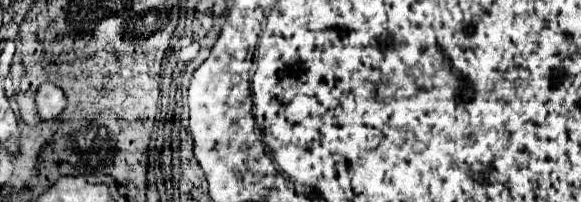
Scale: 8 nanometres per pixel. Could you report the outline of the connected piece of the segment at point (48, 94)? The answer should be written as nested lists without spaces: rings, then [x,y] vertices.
[[[45,82],[39,86],[37,96],[35,96],[35,106],[37,106],[37,114],[41,120],[55,118],[57,114],[61,114],[65,104],[67,104],[67,98],[61,92],[61,88],[57,88],[51,82]]]

